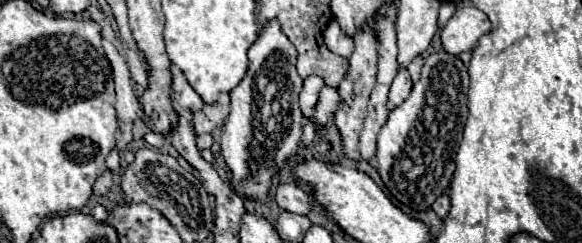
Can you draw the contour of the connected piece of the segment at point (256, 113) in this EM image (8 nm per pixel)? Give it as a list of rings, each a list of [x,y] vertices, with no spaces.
[[[269,22],[249,48],[249,70],[245,78],[231,90],[231,112],[221,134],[221,152],[231,170],[231,188],[249,200],[263,202],[273,174],[297,152],[305,118],[297,100],[303,80],[295,70],[295,62],[295,46],[281,34],[279,22]]]

